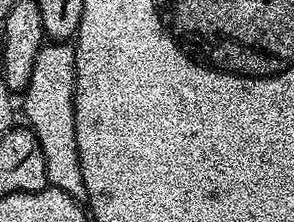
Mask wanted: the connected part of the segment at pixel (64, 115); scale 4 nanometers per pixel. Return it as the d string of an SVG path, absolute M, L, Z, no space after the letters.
M48 41L41 47L34 61L30 85L22 93L27 126L42 145L46 157L48 182L70 193L70 197L87 200L86 185L82 181L82 165L78 157L78 137L74 133L74 97L76 96L76 48L68 41Z

